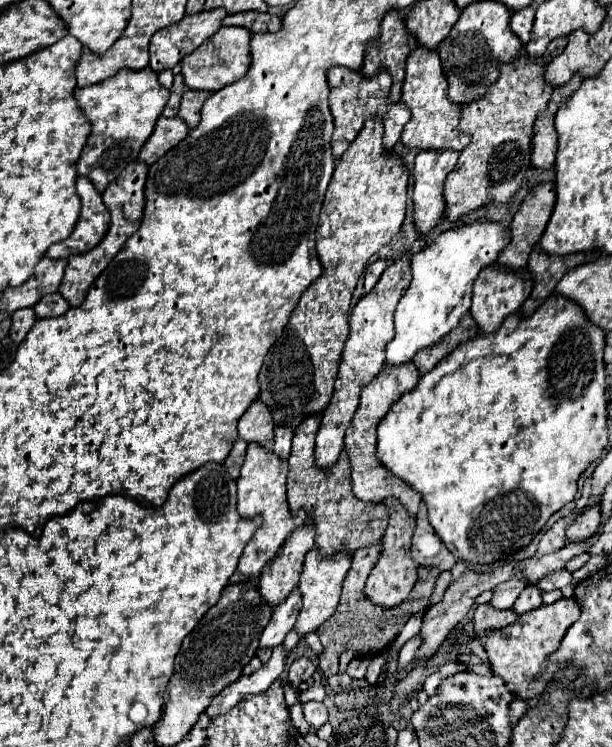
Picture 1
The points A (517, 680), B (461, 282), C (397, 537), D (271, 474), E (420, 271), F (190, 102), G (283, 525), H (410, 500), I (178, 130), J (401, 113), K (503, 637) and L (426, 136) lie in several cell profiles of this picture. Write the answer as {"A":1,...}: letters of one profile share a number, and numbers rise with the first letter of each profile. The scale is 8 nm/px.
{"A":1,"B":2,"C":3,"D":4,"E":2,"F":5,"G":4,"H":6,"I":7,"J":8,"K":1,"L":9}

